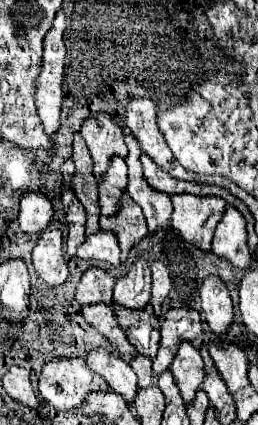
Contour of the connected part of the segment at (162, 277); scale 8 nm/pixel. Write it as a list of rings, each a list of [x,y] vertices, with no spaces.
[[[154,260],[152,262],[152,300],[150,300],[150,304],[154,306],[154,312],[158,316],[160,316],[160,306],[164,302],[164,298],[168,296],[170,288],[172,288],[172,282],[170,282],[168,268],[160,260]]]

